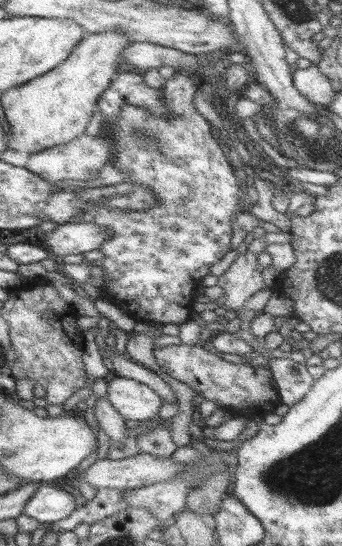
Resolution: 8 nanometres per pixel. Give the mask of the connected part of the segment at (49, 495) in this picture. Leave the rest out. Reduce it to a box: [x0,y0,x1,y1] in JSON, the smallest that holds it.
[21,484,78,525]

